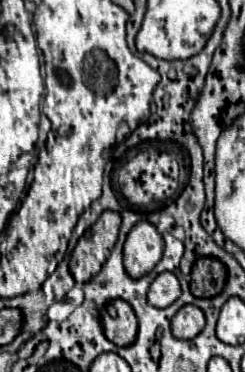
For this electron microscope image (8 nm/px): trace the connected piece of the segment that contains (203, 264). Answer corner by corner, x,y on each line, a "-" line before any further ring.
200,257
192,267
190,291
196,297
216,297
226,285
228,273
220,259
216,257

